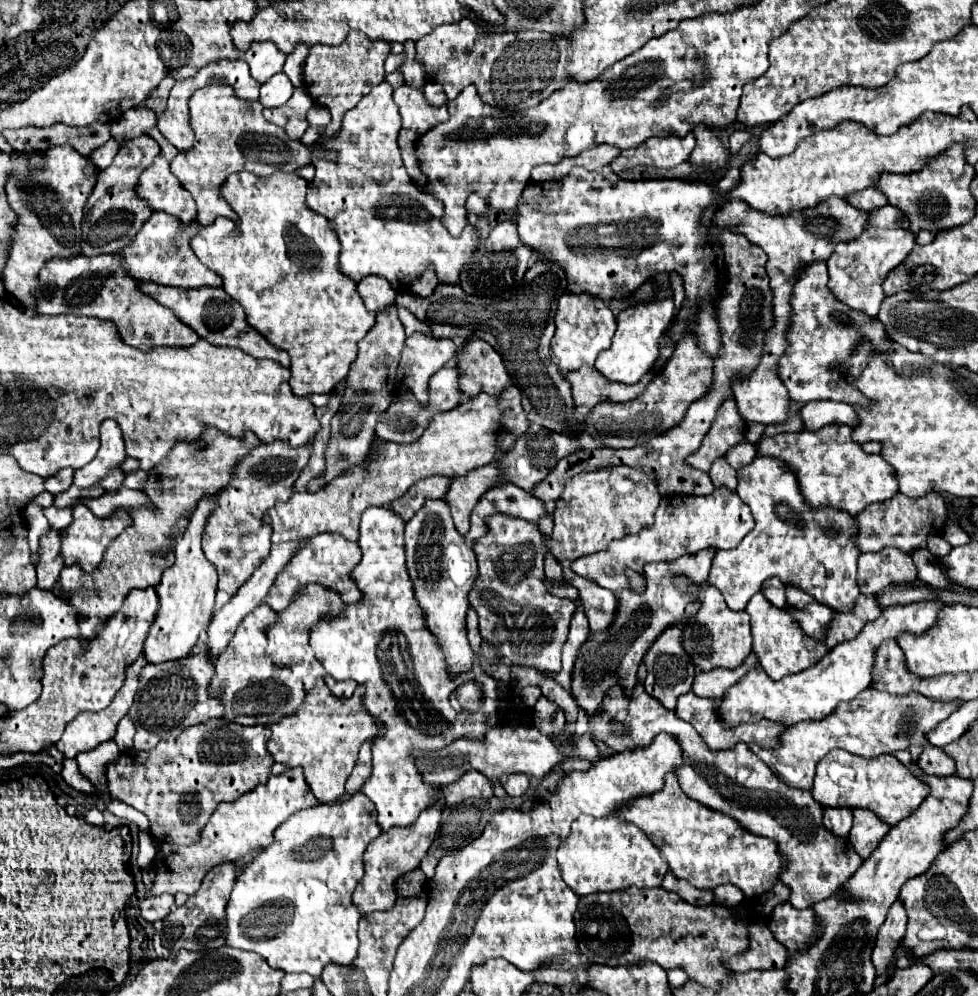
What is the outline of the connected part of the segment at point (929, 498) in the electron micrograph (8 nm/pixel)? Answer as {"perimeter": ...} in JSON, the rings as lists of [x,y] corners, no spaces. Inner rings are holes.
{"perimeter":[[[935,492],[921,498],[897,494],[891,500],[885,500],[883,504],[871,504],[871,508],[865,508],[855,518],[859,524],[859,534],[855,542],[859,544],[861,552],[879,552],[887,546],[899,546],[903,548],[903,552],[911,552],[915,548],[925,546],[929,536],[943,532],[947,524],[947,508],[943,496]]]}

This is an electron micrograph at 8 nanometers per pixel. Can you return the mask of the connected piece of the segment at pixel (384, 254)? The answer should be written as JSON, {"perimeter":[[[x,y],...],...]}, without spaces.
{"perimeter":[[[383,82],[347,112],[343,130],[335,140],[315,144],[317,148],[337,148],[339,164],[313,160],[317,174],[307,190],[307,206],[333,224],[341,242],[339,270],[351,280],[359,282],[375,274],[385,278],[391,288],[403,290],[403,282],[409,286],[427,264],[433,264],[439,280],[457,284],[463,264],[477,246],[475,226],[469,224],[457,238],[443,228],[443,204],[417,190],[403,168],[397,146],[399,128],[401,116],[393,102],[393,88],[389,82]]]}

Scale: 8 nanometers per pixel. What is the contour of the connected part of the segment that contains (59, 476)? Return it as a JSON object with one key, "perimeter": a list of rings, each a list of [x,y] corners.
{"perimeter":[[[63,468],[61,472],[57,472],[55,476],[45,480],[45,490],[51,494],[59,494],[59,492],[65,492],[71,484],[73,484],[73,470]]]}

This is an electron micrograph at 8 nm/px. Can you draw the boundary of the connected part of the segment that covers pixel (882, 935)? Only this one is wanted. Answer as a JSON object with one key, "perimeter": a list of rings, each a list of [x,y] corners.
{"perimeter":[[[899,900],[891,906],[887,920],[883,922],[883,926],[877,932],[877,940],[873,946],[873,966],[877,970],[877,978],[887,980],[889,972],[887,968],[893,964],[895,960],[895,948],[899,948],[899,943],[905,936],[905,926],[907,926],[907,914],[903,912],[903,904],[899,904]]]}

